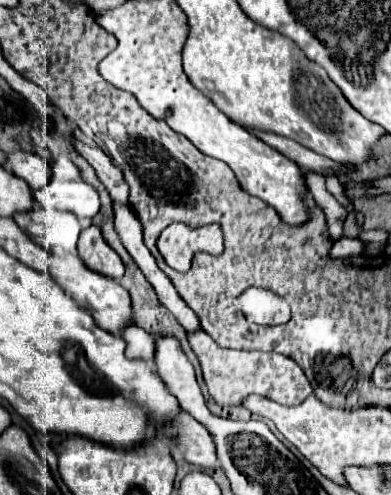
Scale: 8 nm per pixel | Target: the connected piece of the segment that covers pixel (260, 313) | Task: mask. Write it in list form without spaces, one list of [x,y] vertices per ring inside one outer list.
[[[260,287],[246,289],[246,293],[242,293],[236,299],[236,307],[244,313],[244,317],[250,323],[280,325],[288,321],[288,303],[268,289]]]

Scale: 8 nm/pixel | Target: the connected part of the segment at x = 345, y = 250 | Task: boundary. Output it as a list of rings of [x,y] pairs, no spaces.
[[[342,237],[338,243],[334,243],[332,245],[332,259],[336,259],[336,257],[358,257],[358,255],[362,255],[362,249],[364,249],[364,245],[362,245],[362,241],[360,239],[350,239],[350,237]]]

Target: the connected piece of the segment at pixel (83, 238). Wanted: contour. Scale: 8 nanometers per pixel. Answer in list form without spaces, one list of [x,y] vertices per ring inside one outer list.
[[[94,225],[82,229],[78,239],[78,255],[84,261],[84,265],[94,273],[100,273],[116,281],[120,281],[124,275],[124,265],[118,253],[110,249],[106,241],[102,241],[102,233]]]

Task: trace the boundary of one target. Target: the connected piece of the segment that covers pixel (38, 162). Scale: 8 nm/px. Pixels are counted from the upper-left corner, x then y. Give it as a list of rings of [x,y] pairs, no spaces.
[[[12,151],[8,155],[8,165],[10,171],[24,179],[30,189],[40,189],[50,181],[50,167],[44,163],[44,159],[36,153],[28,153],[28,151]]]

